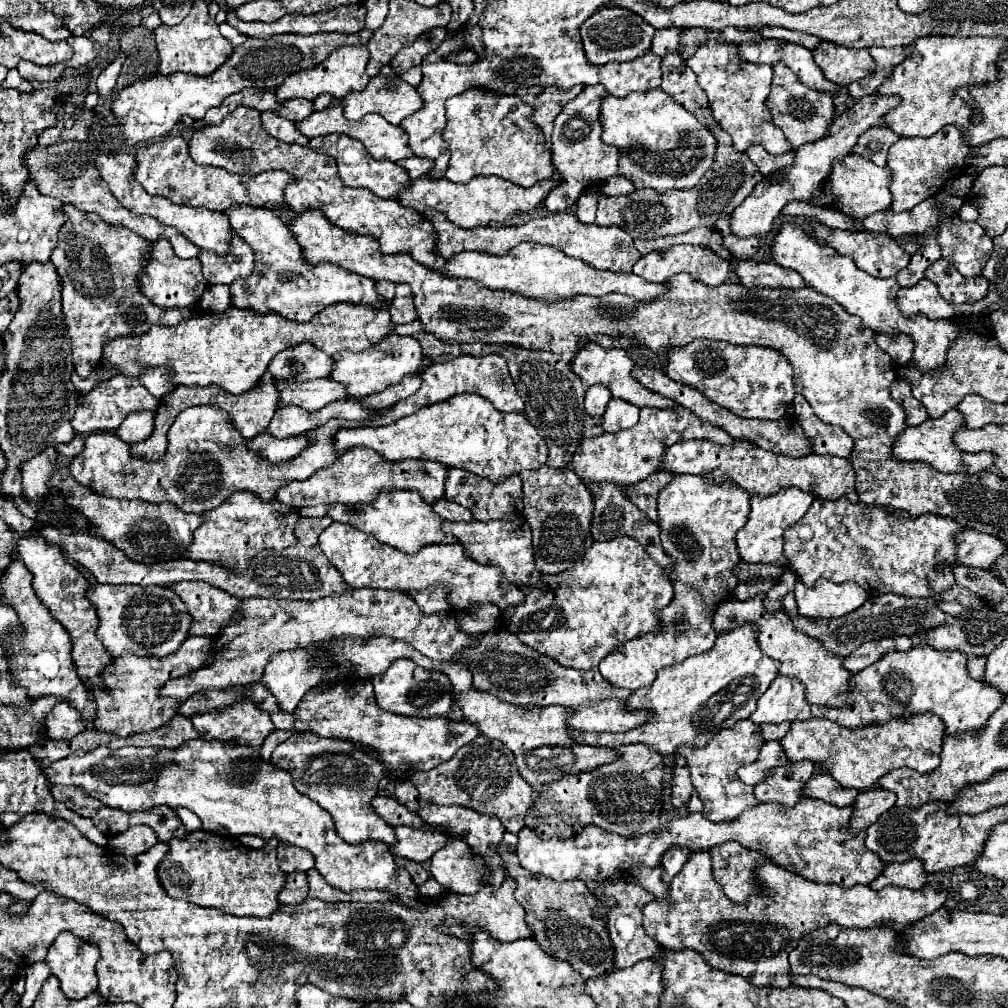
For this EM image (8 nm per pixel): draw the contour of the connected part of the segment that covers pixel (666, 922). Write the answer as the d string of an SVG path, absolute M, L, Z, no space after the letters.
M705 851L691 853L683 869L671 879L671 893L667 901L651 901L643 907L643 927L649 937L653 937L663 949L667 951L685 951L693 949L705 957L705 961L721 971L727 973L737 973L745 979L749 979L753 985L763 985L763 987L787 987L791 985L789 981L789 961L787 955L791 953L793 945L801 941L805 933L811 933L827 923L837 923L839 927L873 927L881 925L885 921L897 921L903 925L909 925L913 921L923 919L925 915L931 915L937 911L945 899L947 891L935 881L927 883L919 891L903 889L903 887L883 887L881 891L873 891L869 885L853 885L849 889L841 885L827 885L827 883L815 883L807 881L803 877L795 877L793 871L787 871L775 863L763 863L757 869L757 877L761 883L771 887L775 891L773 897L761 897L755 895L751 901L735 905L727 901L725 893L717 885L717 881L711 875L711 859Z

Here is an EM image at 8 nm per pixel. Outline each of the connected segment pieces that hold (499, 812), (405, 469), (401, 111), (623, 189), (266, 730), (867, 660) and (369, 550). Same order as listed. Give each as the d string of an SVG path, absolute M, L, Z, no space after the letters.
M479 735L475 741L461 747L455 757L431 771L411 773L411 783L419 791L419 797L435 805L463 805L479 813L495 815L505 829L517 835L525 825L523 819L533 803L533 789L519 775L515 755L501 741Z
M353 447L343 453L331 467L315 471L305 481L289 481L277 491L277 501L291 505L293 509L311 507L319 503L371 503L383 491L411 489L421 493L423 501L435 503L443 499L443 481L445 481L445 465L433 461L387 461L379 457L373 449Z
M391 71L375 75L363 91L351 91L341 99L341 107L349 119L361 119L367 113L379 113L393 125L399 125L405 117L413 115L421 105L423 101L419 93L415 91L415 87L407 85L407 81L403 81L401 75L391 73Z
M615 175L615 177L609 177L607 181L603 181L601 185L601 193L605 193L606 196L620 196L627 195L635 189L635 185L631 185L631 181L627 181L623 175Z
M239 701L215 713L201 713L191 721L203 739L251 743L255 749L259 749L263 739L275 729L269 713L257 709L251 701Z
M893 637L893 639L867 641L867 645L861 645L855 653L851 653L845 659L843 667L849 669L851 673L857 673L857 671L869 667L871 663L879 661L889 651L903 651L903 653L907 653L911 647L913 647L911 637Z
M331 523L319 537L321 551L337 567L343 581L349 587L371 587L371 589L399 589L399 591L423 591L427 587L447 587L447 603L453 611L465 611L473 605L493 603L499 611L515 607L525 601L525 593L507 583L503 573L491 565L475 563L465 555L459 543L455 545L427 545L415 555L399 553L395 547L379 543L373 535L363 533L347 523Z

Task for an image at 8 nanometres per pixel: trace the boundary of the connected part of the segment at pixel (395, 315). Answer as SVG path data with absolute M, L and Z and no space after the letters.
M407 283L397 285L397 295L393 299L389 313L391 313L393 323L411 323L417 319L413 297L411 297L411 287Z

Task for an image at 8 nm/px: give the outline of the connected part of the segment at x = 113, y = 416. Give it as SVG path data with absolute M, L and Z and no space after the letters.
M115 375L115 377L99 383L91 393L79 397L79 405L71 419L71 425L73 425L75 433L81 433L81 435L89 435L95 431L111 431L111 429L117 429L131 411L139 411L139 409L155 411L157 405L159 405L159 401L151 393L147 393L147 389L139 383L137 377Z

